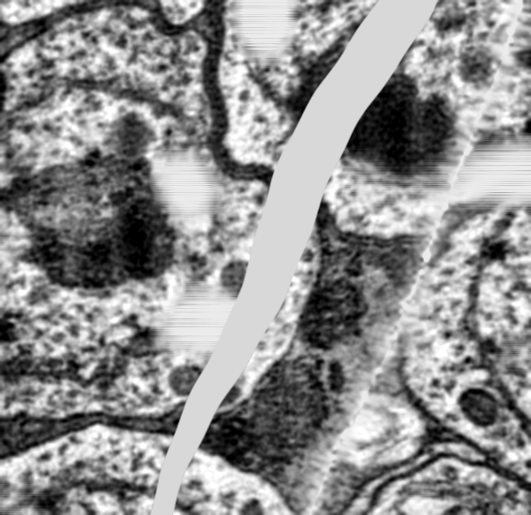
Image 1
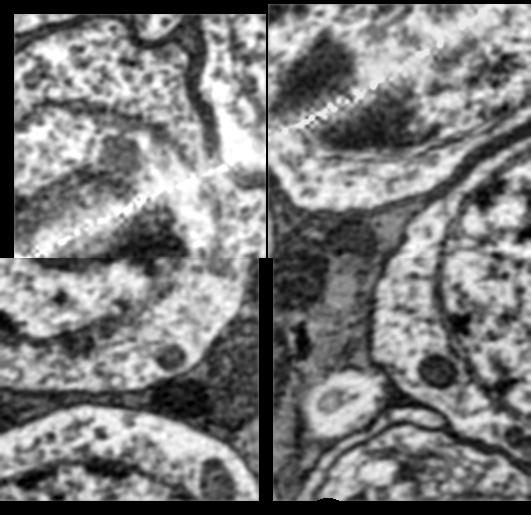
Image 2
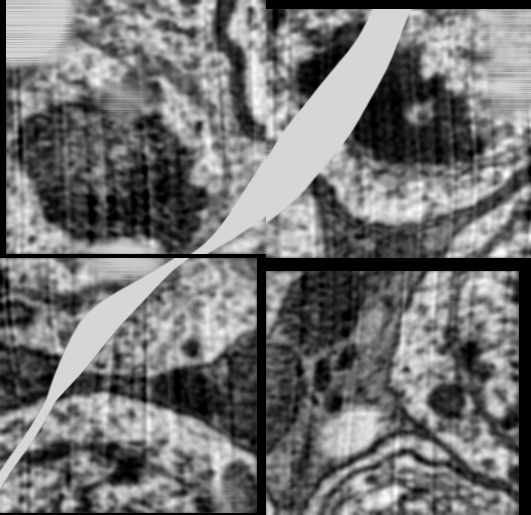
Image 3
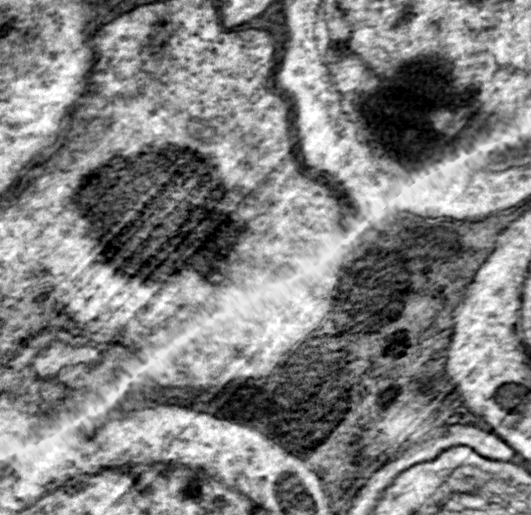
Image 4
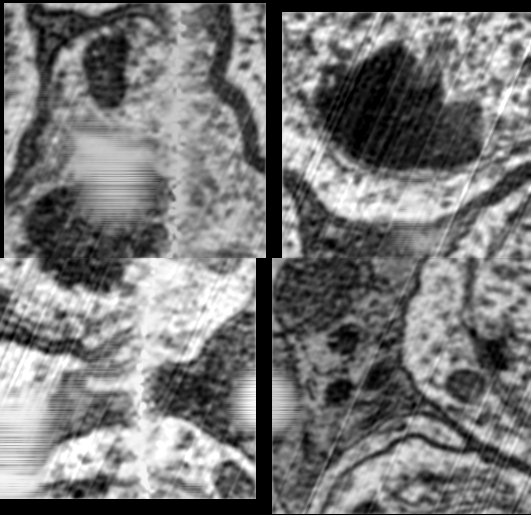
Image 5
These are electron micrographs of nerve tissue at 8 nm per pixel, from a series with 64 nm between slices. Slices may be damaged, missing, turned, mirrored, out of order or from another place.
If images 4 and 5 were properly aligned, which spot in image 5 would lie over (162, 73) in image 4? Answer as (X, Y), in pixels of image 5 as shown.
(111, 95)

